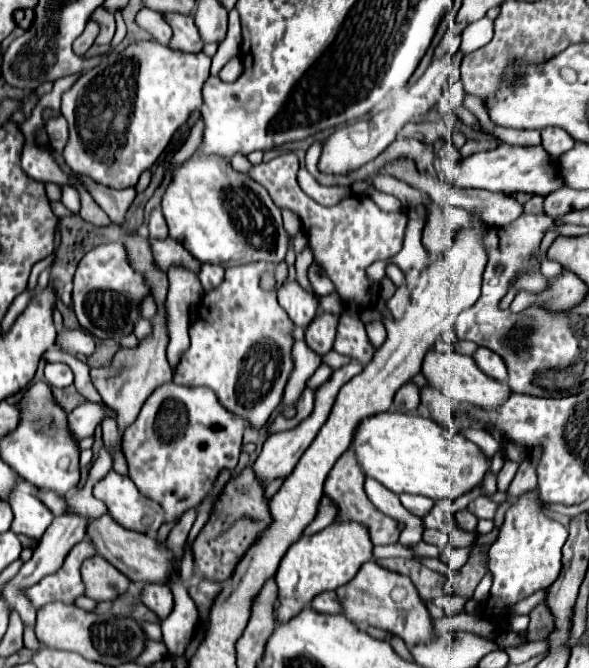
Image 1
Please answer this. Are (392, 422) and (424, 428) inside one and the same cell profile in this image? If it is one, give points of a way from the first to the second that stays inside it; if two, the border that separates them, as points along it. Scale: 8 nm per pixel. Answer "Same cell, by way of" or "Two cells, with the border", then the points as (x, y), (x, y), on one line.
Same cell, by way of (407, 420)

